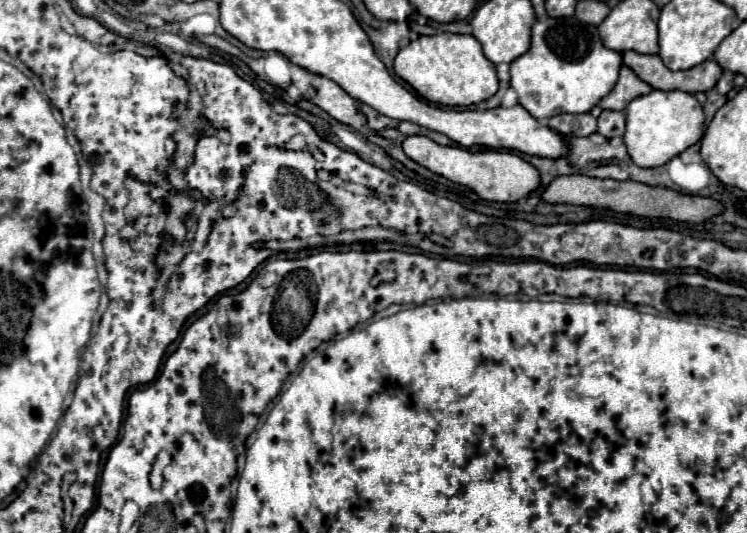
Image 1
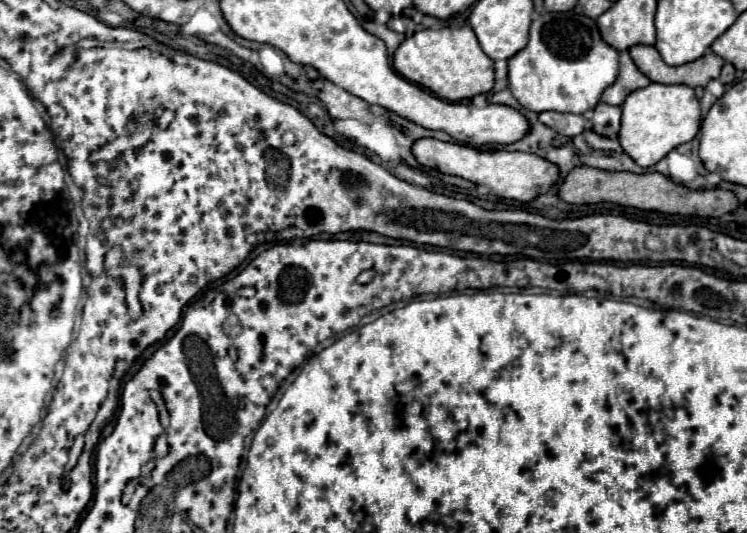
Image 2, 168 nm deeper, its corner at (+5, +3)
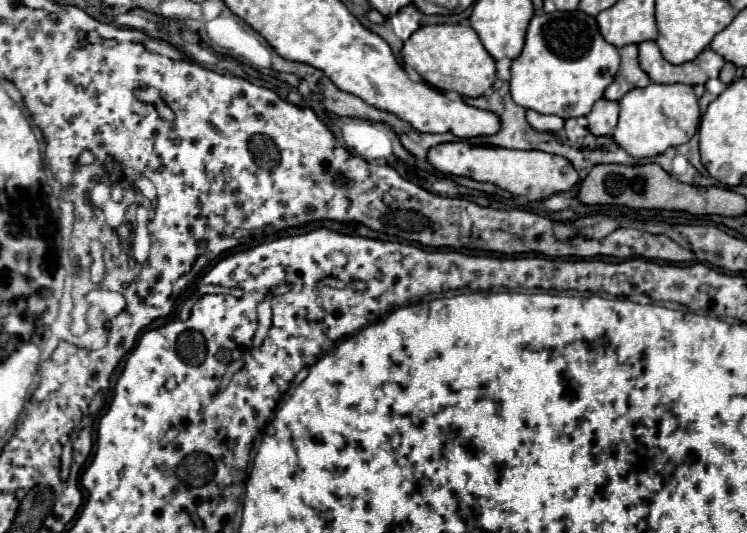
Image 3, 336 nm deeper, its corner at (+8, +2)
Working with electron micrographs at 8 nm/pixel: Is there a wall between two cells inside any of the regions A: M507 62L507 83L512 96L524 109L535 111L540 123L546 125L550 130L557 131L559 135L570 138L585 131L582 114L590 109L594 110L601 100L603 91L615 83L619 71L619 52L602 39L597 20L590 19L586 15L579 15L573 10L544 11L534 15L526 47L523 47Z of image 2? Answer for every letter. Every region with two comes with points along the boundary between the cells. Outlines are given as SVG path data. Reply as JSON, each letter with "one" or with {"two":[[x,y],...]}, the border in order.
{"A":{"two":[[538,114],[543,110],[558,110],[581,114]]}}

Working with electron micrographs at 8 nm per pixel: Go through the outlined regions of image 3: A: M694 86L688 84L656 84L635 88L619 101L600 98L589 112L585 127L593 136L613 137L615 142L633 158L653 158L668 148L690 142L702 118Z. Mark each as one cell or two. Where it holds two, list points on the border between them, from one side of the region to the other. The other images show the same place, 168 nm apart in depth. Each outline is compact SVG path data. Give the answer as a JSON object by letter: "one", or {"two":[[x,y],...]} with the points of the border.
{"A":{"two":[[618,101],[619,111],[612,136]]}}

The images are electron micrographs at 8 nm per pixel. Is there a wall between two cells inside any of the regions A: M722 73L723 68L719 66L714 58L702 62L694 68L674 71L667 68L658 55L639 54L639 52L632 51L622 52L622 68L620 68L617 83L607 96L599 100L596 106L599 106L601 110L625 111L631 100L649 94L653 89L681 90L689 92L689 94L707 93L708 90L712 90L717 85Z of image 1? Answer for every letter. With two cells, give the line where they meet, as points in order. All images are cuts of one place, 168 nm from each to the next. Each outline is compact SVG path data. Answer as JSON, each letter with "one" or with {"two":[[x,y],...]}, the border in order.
{"A":{"two":[[622,65],[627,65],[653,88]]}}

